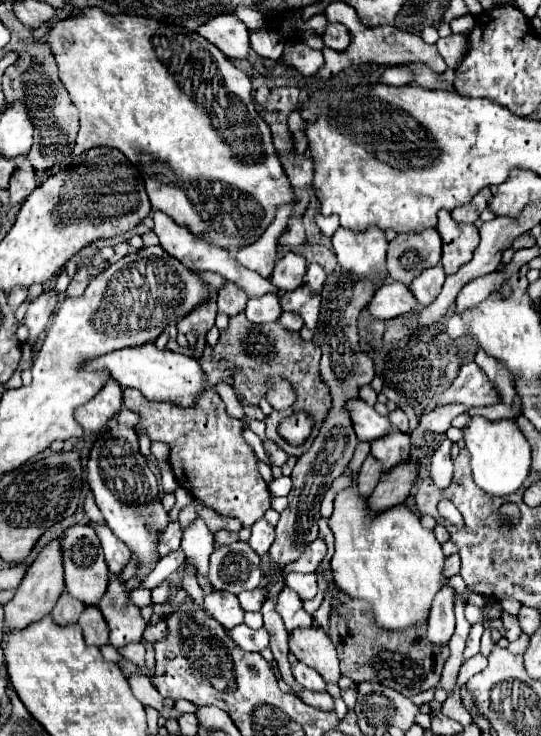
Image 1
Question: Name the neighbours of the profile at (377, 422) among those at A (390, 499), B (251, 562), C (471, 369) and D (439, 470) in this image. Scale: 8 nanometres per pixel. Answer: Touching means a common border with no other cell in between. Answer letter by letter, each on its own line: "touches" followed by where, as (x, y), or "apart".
A: apart
B: apart
C: apart
D: apart

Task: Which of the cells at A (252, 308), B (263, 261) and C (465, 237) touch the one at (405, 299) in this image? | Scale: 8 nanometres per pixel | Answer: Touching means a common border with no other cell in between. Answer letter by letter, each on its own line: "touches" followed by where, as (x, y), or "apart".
A: apart
B: apart
C: apart

